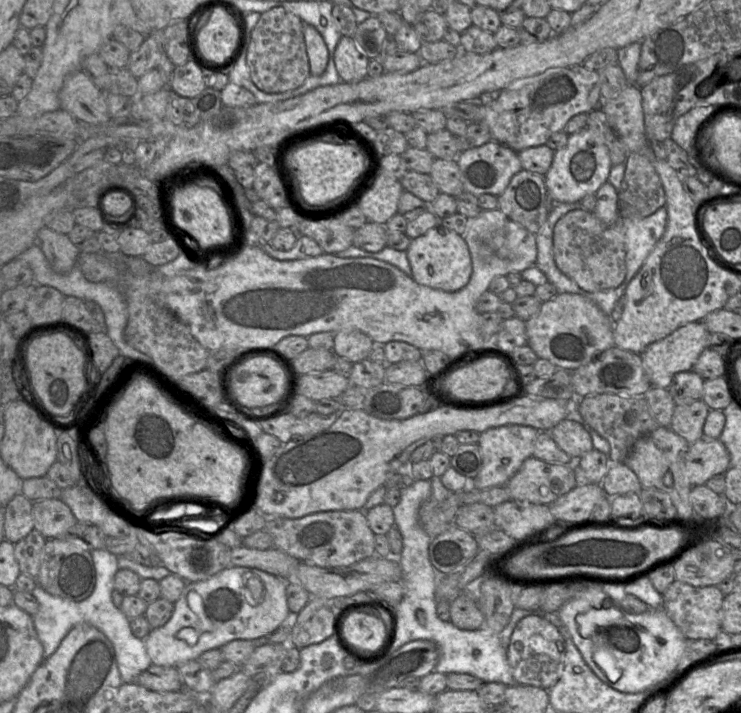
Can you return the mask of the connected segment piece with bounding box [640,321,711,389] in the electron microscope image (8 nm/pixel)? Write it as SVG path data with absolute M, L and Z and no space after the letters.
M702 321L690 322L665 338L648 345L640 355L651 386L668 389L677 373L692 370L700 354L709 347L710 334Z

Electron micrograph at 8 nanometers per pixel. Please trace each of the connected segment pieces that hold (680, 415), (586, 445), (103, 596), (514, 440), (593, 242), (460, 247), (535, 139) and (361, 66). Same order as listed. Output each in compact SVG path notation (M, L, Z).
M702 399L690 404L676 404L670 428L692 444L704 437L703 427L709 411Z
M566 418L555 425L550 436L573 461L594 449L587 427L573 418Z
M94 549L91 551L91 556L95 568L96 581L94 590L88 598L81 601L72 601L53 596L38 584L32 591L32 595L39 603L38 612L32 618L38 638L43 645L44 658L48 658L57 650L63 638L73 627L81 623L87 623L99 629L110 640L123 682L133 683L141 672L153 664L146 651L144 640L134 636L129 625L129 618L112 602L114 576L118 569L129 569L138 574L141 579L160 581L169 576L171 572L164 566L144 566L130 560L126 556L116 556L105 549Z
M504 425L480 433L478 445L482 467L478 475L471 480L471 488L484 490L494 486L504 486L523 462L533 455L534 444L539 433L537 429L523 425Z
M575 209L562 216L554 227L553 253L557 267L586 292L616 288L626 275L623 219L612 225L603 223L593 211Z
M440 223L425 234L412 239L406 253L412 278L420 285L455 292L466 286L472 275L472 259L465 239Z
M582 64L552 68L542 74L522 78L501 90L499 98L487 105L482 104L482 121L491 133L491 138L516 152L546 144L550 136L563 131L566 123L578 113L588 114L601 102L599 71L588 70Z
M353 37L340 38L334 51L334 63L340 81L357 83L367 77L369 60Z

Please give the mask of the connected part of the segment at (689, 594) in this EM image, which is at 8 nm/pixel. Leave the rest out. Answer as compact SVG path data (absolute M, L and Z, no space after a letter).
M675 580L663 593L663 609L687 640L713 640L721 631L721 608L724 597L715 585L697 587Z

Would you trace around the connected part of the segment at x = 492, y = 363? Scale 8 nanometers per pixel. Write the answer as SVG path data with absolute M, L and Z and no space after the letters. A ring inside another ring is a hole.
M480 357L448 376L435 379L432 389L442 398L477 401L492 398L503 390L508 372L505 363L494 357Z

